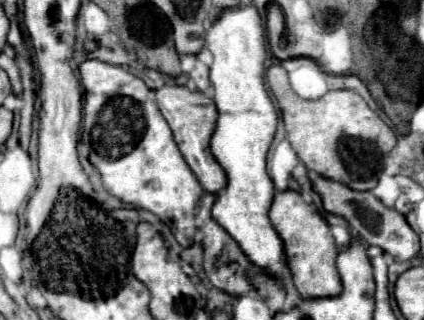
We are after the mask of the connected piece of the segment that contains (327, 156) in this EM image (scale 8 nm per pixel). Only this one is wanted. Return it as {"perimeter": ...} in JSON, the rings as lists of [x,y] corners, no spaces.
{"perimeter":[[[281,65],[267,69],[267,81],[279,101],[287,139],[309,171],[357,191],[367,191],[377,185],[383,157],[397,145],[397,137],[361,95],[343,89],[329,91],[317,101],[301,99],[291,91],[287,71]]]}

